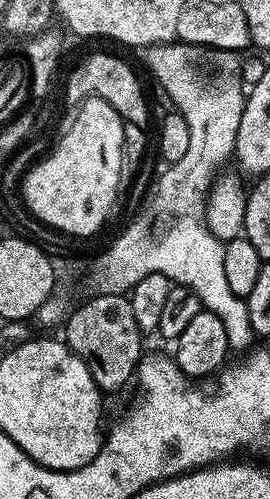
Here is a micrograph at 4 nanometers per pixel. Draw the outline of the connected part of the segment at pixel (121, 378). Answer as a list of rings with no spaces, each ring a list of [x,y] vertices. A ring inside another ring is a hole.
[[[97,293],[89,296],[89,301],[84,302],[79,308],[73,308],[68,314],[68,318],[62,325],[63,340],[86,363],[90,375],[94,375],[94,383],[105,394],[112,393],[115,389],[123,387],[127,381],[131,382],[136,376],[136,366],[142,360],[140,353],[140,340],[142,334],[138,323],[134,320],[134,311],[130,308],[128,297],[119,293]]]

